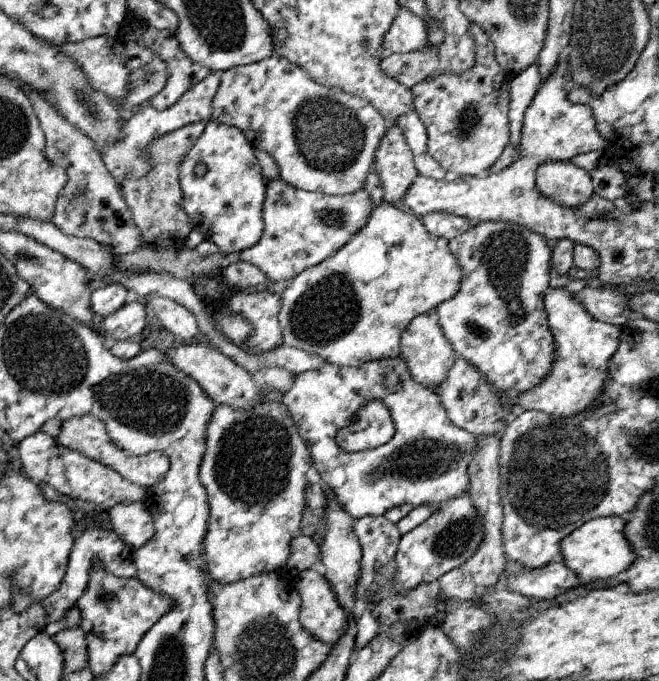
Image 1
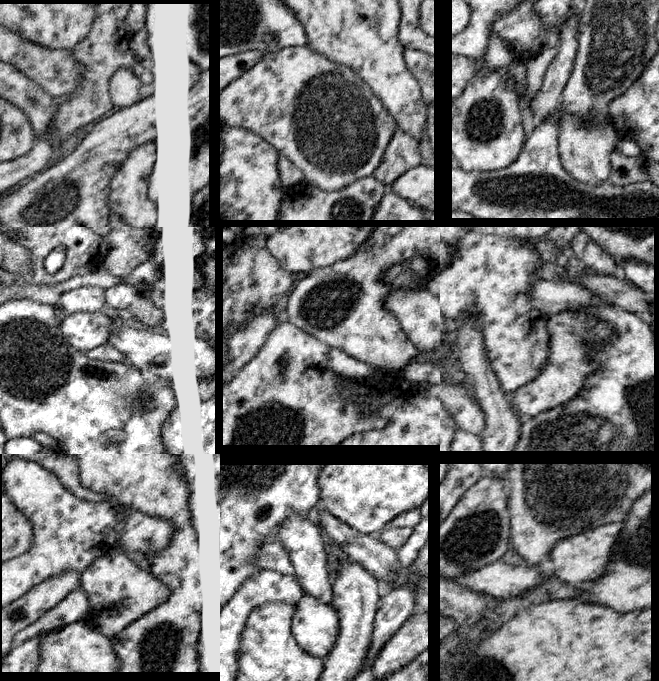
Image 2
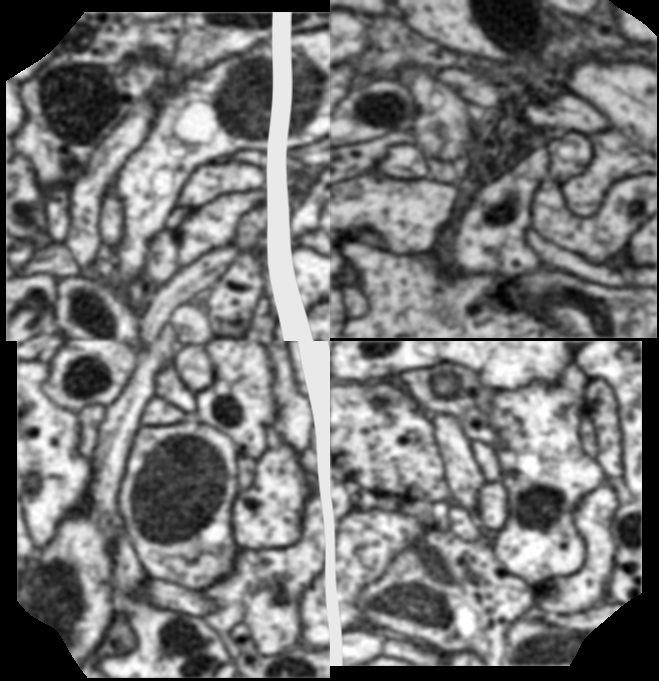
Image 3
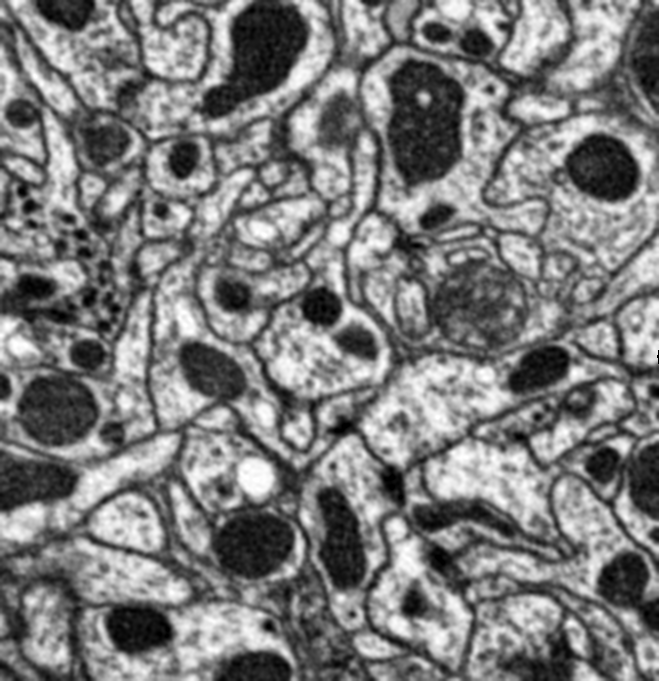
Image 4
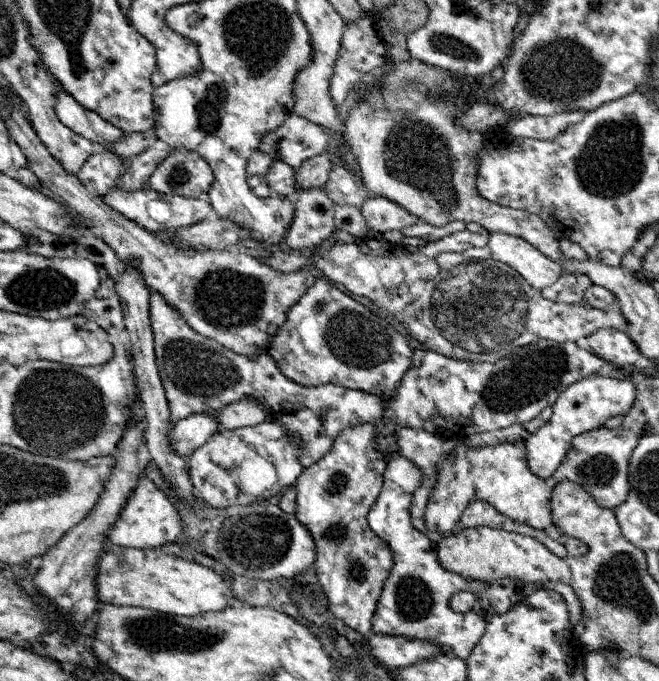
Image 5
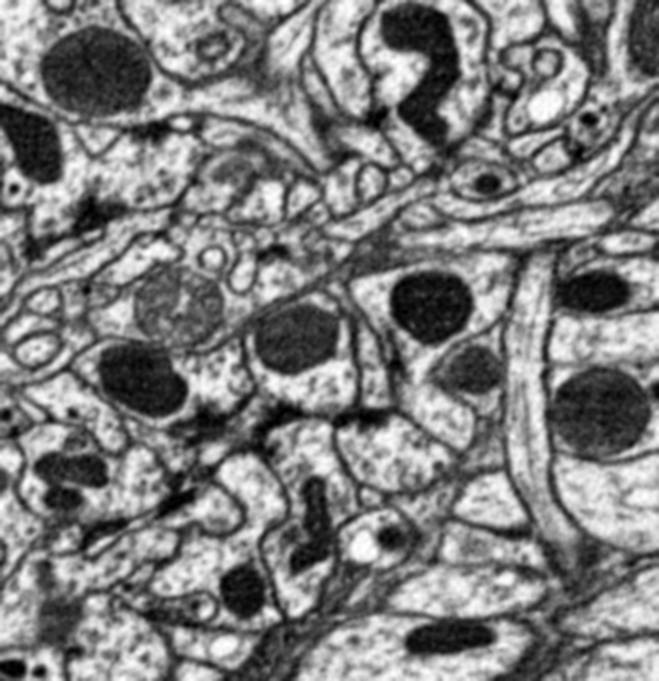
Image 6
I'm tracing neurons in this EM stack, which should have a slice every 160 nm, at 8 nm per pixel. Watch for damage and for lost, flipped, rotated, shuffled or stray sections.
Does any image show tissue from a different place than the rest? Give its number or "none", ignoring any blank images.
none

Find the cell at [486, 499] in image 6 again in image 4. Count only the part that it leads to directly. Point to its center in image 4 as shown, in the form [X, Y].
[130, 521]

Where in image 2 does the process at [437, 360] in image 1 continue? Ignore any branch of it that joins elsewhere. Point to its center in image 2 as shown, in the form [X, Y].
[427, 322]

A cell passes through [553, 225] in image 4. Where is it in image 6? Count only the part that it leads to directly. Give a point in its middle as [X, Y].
[44, 169]

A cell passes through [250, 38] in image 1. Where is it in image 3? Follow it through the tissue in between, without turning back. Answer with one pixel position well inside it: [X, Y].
[178, 655]

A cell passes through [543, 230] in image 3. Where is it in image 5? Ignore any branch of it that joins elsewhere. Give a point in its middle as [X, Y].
[415, 603]

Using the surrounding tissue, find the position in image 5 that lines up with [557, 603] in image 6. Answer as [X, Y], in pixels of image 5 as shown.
[101, 603]

